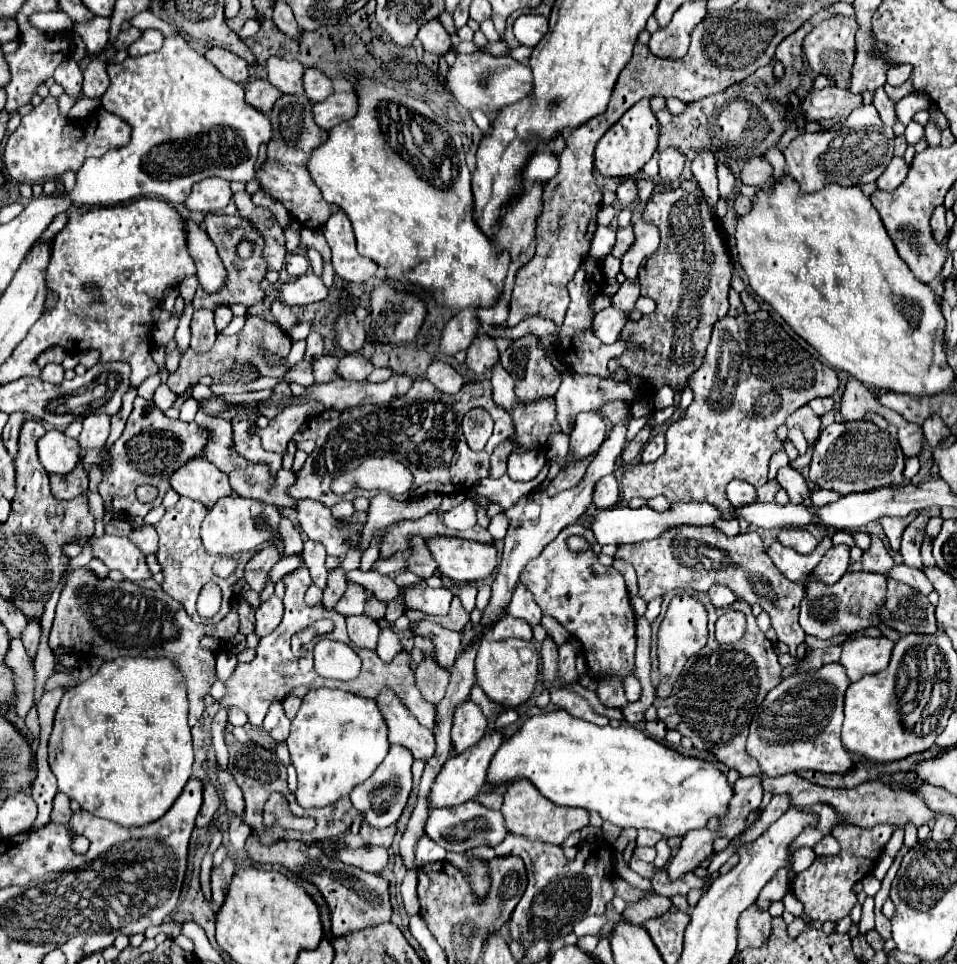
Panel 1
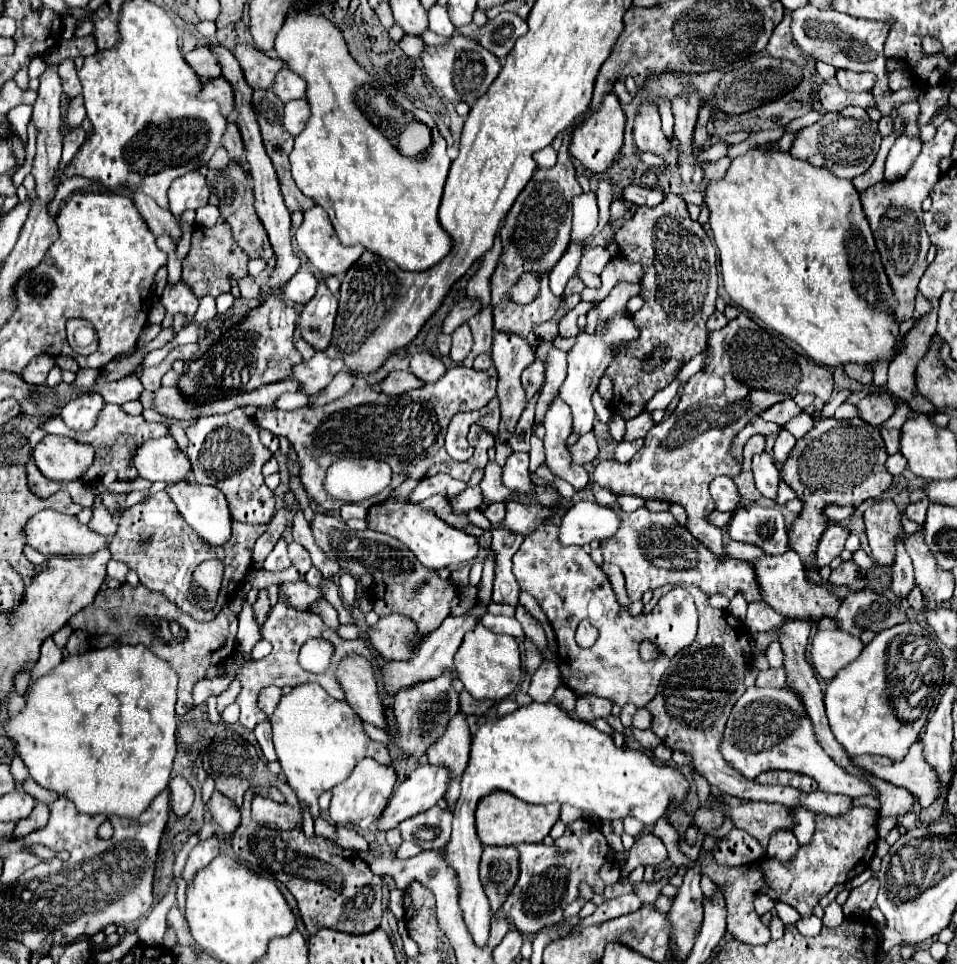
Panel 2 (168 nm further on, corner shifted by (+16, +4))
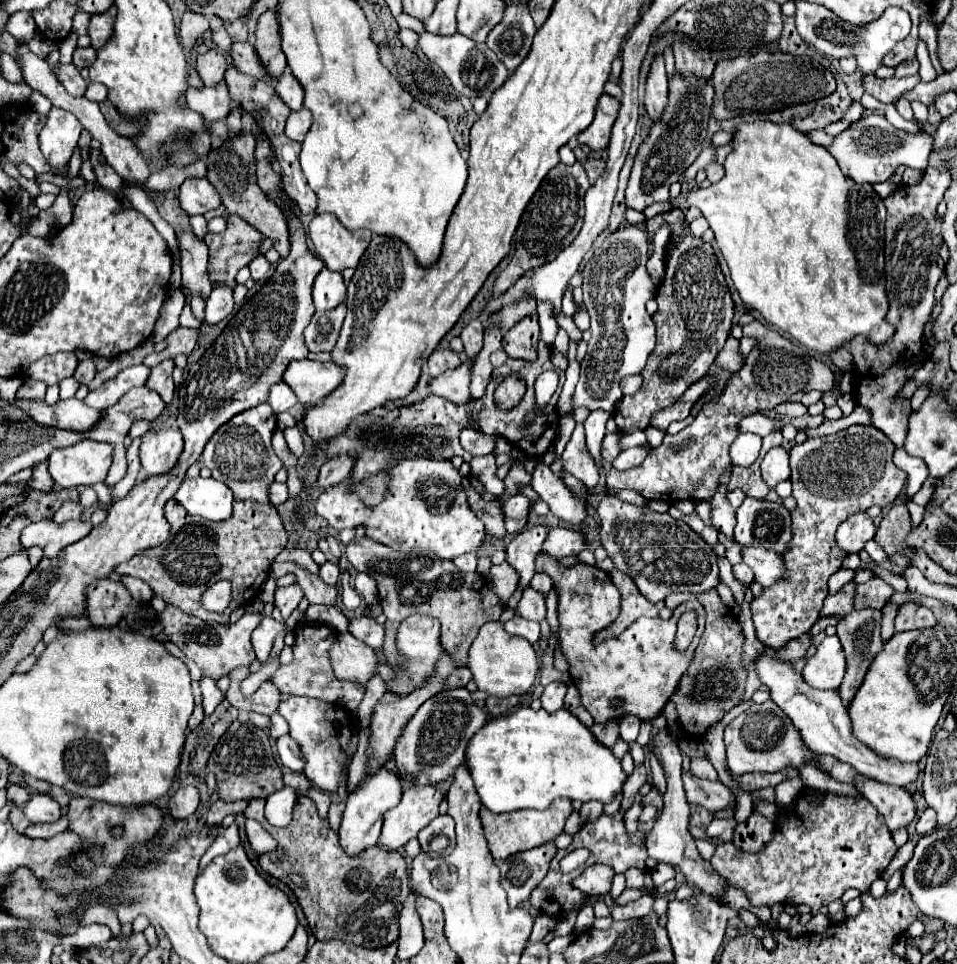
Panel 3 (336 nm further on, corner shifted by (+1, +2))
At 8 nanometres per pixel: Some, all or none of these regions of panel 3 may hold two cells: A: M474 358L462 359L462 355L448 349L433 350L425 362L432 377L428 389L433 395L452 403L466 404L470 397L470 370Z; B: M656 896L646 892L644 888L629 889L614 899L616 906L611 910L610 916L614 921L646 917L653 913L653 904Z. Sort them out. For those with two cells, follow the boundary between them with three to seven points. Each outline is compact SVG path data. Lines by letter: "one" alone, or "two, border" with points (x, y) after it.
A: two, border (463, 359), (459, 366), (448, 369), (432, 378)
B: two, border (645, 891), (634, 900), (616, 905)

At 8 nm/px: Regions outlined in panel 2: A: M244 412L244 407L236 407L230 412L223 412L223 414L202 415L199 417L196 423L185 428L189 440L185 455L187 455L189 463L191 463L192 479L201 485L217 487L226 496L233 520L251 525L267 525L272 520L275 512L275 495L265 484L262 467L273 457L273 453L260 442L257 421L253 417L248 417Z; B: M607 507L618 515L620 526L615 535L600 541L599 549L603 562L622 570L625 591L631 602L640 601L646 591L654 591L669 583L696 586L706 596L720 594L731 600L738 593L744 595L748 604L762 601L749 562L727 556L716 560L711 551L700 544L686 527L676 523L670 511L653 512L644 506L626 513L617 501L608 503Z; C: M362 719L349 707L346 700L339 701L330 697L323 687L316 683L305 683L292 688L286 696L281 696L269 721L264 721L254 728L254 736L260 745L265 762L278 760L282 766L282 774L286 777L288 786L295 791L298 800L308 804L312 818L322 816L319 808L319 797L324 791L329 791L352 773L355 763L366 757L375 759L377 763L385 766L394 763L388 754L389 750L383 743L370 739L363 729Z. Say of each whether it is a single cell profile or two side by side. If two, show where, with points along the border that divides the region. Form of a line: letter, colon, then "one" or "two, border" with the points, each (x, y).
A: one
B: one
C: two, border (269, 721), (272, 743), (277, 759)

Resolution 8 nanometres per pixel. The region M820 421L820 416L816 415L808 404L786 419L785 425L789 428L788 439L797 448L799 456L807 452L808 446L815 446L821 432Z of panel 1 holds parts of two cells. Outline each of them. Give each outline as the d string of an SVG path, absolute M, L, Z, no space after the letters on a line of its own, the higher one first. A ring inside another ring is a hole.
M804 405L804 407L796 410L788 419L786 419L785 425L788 428L800 427L804 437L808 442L808 446L815 446L821 432L820 416L816 415L810 406Z
M792 427L788 429L788 439L791 440L792 444L797 448L799 456L804 455L808 449L808 442L804 437L804 433L800 427Z

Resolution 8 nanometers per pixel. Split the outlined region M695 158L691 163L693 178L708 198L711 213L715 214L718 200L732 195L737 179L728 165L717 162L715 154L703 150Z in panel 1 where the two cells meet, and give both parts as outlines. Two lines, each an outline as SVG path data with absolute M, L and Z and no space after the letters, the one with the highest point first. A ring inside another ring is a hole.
M703 150L697 154L691 163L693 178L699 183L701 191L708 198L708 206L712 214L716 212L716 205L721 198L718 190L717 160L715 154Z
M717 162L717 176L718 176L718 190L721 198L730 197L734 191L734 183L736 178L734 177L732 170L728 165Z

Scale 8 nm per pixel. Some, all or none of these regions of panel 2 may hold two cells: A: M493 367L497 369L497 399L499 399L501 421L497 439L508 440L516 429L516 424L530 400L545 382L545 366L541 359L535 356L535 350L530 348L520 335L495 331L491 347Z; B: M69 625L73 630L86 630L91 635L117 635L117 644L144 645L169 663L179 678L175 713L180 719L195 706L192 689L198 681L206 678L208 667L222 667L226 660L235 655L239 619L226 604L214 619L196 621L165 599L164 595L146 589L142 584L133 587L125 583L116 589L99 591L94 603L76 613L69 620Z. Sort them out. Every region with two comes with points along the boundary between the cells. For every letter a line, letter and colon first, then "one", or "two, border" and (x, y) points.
A: two, border (537, 358), (520, 376), (520, 382), (527, 399)
B: one

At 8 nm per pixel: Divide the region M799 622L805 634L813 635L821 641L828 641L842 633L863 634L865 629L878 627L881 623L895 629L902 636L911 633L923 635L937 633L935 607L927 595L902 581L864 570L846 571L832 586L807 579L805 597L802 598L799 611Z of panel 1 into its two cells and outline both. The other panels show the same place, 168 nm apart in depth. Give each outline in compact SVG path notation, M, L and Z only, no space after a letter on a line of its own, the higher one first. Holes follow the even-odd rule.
M864 570L846 571L832 586L807 579L805 597L802 598L799 611L800 626L805 634L821 641L828 641L842 633L863 634L865 629L881 624L881 609L886 603L886 592L887 576Z
M887 578L886 603L881 609L881 618L883 625L902 636L937 633L935 607L928 596L896 579Z

